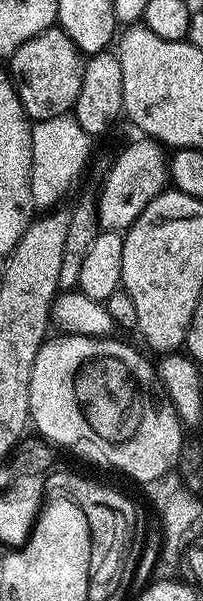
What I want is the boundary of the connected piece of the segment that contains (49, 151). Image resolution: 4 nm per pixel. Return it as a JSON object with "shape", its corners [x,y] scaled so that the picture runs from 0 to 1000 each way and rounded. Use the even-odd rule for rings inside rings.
{"shape":[[[365,191],[177,200],[153,208],[153,321],[177,348],[251,349],[369,306],[448,260],[458,230],[399,216]]]}

